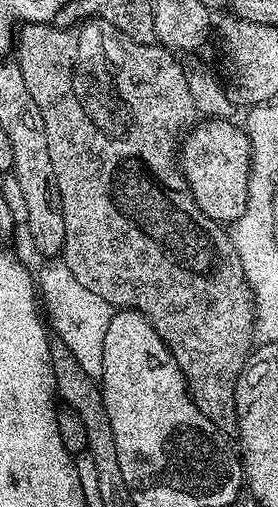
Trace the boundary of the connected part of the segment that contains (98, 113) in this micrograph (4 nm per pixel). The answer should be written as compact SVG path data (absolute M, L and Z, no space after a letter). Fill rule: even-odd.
M91 18L76 26L55 26L50 22L25 23L16 34L16 54L17 50L16 61L20 72L24 72L24 84L28 84L28 92L32 92L32 100L36 100L40 116L44 116L44 132L48 132L48 152L52 156L52 168L56 172L56 188L60 188L60 204L64 208L61 261L66 263L72 276L76 276L76 280L80 280L80 284L84 284L88 292L96 292L100 300L108 300L112 307L136 310L145 316L172 352L176 364L180 364L196 408L200 408L200 412L204 412L204 416L208 416L208 420L212 420L212 424L216 424L216 428L223 434L237 435L236 380L240 380L240 372L246 367L246 361L249 360L256 342L256 303L254 291L246 282L240 256L236 256L233 237L227 231L225 234L222 231L225 229L219 223L204 216L200 204L196 204L192 196L188 180L182 174L180 143L196 122L187 71L182 71L181 64L174 59L177 58L175 51L154 42L133 42L131 38L124 36L124 32L102 18Z

